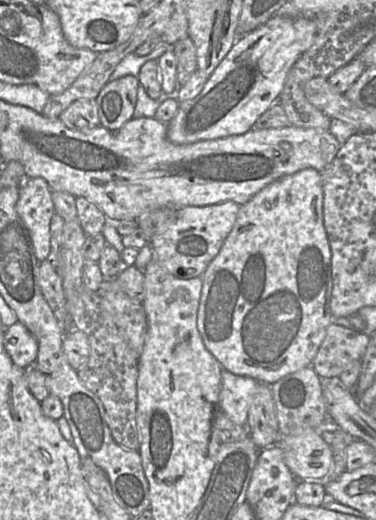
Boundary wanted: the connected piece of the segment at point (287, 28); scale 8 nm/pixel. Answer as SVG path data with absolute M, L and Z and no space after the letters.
M273 16L262 26L240 35L224 59L207 78L202 91L193 99L179 103L176 115L167 123L167 137L179 145L242 135L253 129L256 120L276 103L289 71L302 53L315 41L316 22L306 18Z

